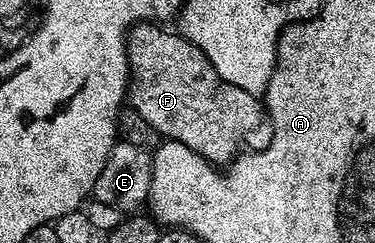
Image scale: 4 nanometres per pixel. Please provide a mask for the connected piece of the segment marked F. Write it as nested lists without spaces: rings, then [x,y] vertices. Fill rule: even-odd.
[[[154,21],[144,23],[135,23],[129,31],[126,32],[126,60],[130,66],[130,82],[128,84],[128,103],[133,107],[136,113],[140,113],[140,117],[144,117],[144,121],[148,121],[148,125],[152,125],[152,129],[156,129],[156,133],[163,140],[171,143],[179,143],[180,145],[188,145],[188,149],[192,149],[200,157],[204,157],[207,163],[215,165],[226,165],[231,162],[239,154],[238,146],[242,143],[242,138],[257,125],[263,122],[264,107],[260,102],[259,96],[248,93],[244,89],[240,89],[236,85],[232,85],[228,81],[224,81],[220,77],[220,73],[216,73],[216,69],[212,69],[212,65],[208,61],[208,57],[204,57],[204,53],[196,45],[192,45],[177,30],[165,31],[165,26],[159,25]]]

